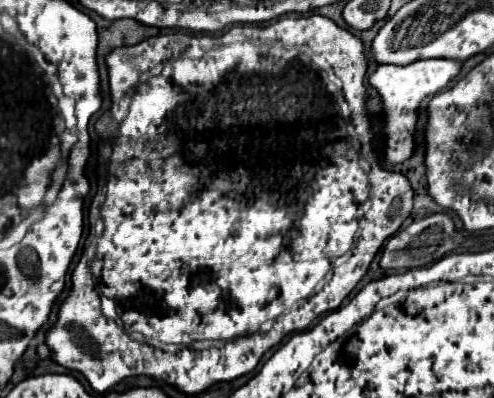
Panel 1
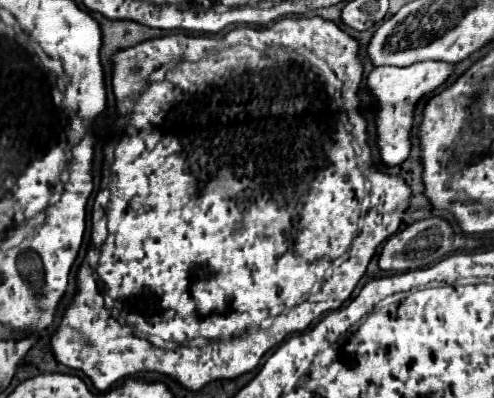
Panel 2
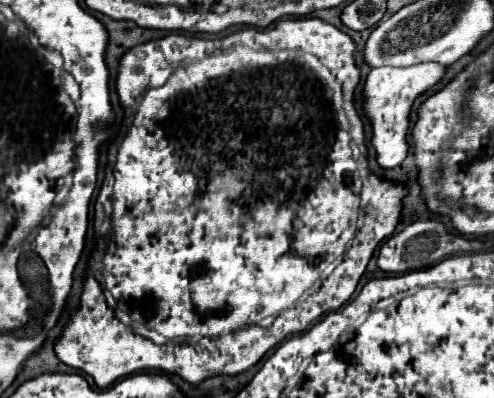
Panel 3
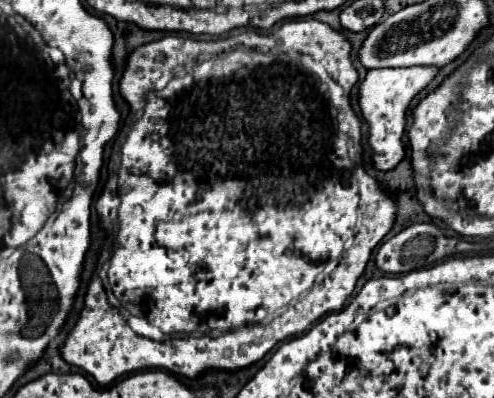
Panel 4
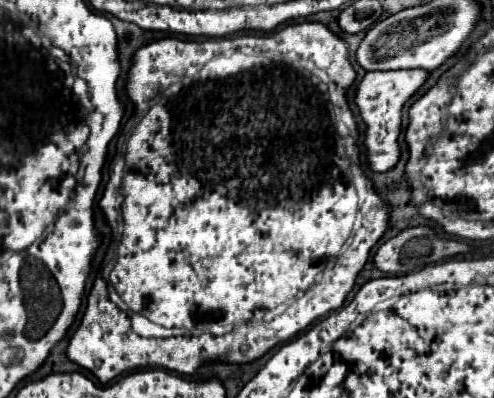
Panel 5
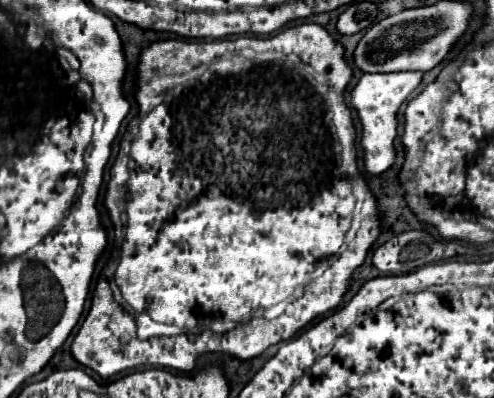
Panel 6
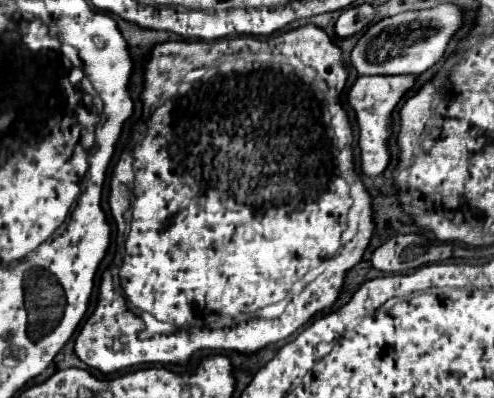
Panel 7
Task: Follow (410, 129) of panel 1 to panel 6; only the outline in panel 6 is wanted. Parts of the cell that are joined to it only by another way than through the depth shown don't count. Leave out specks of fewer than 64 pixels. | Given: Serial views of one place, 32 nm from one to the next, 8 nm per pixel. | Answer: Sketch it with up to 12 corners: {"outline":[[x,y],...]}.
{"outline":[[424,72],[364,74],[352,90],[368,174],[396,160],[400,104]]}

